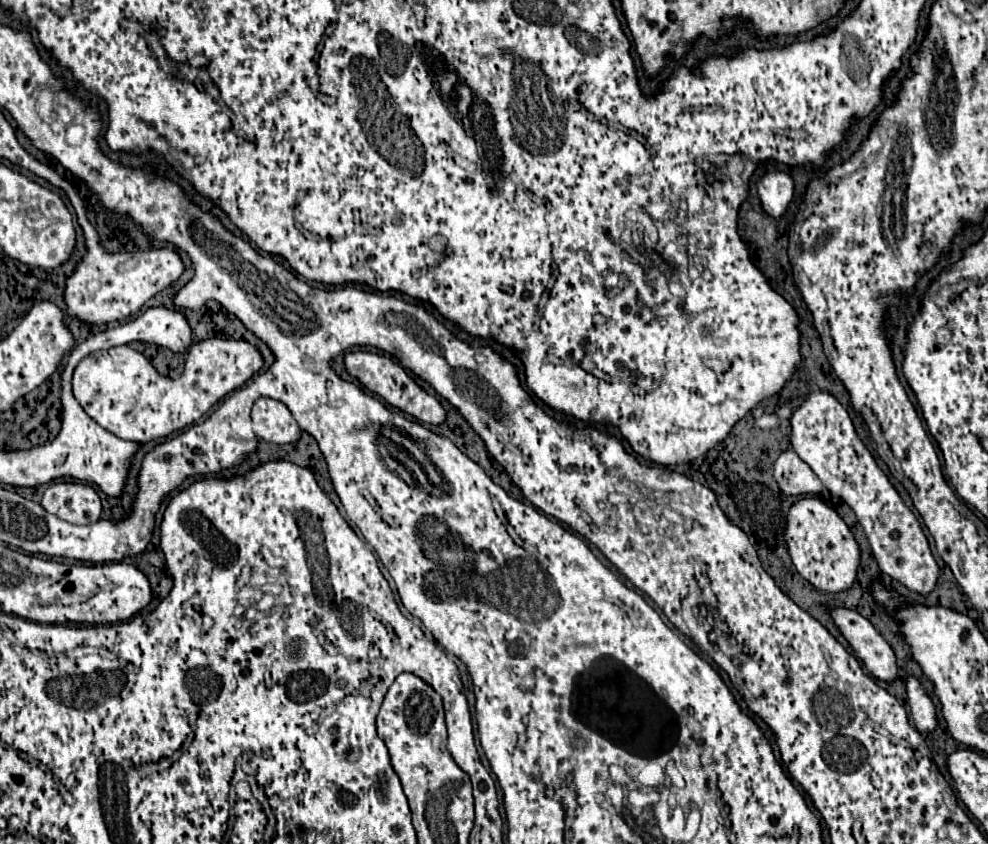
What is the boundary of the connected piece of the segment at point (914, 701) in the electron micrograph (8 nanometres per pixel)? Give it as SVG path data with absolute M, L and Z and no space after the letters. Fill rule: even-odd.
M907 678L905 686L907 686L907 702L917 730L933 732L937 728L937 718L935 718L935 706L931 698L923 692L921 684L915 678Z

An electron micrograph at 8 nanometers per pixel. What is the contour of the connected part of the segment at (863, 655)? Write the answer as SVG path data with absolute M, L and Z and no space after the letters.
M831 608L829 614L869 674L877 680L893 682L897 678L895 654L873 624L851 608Z

